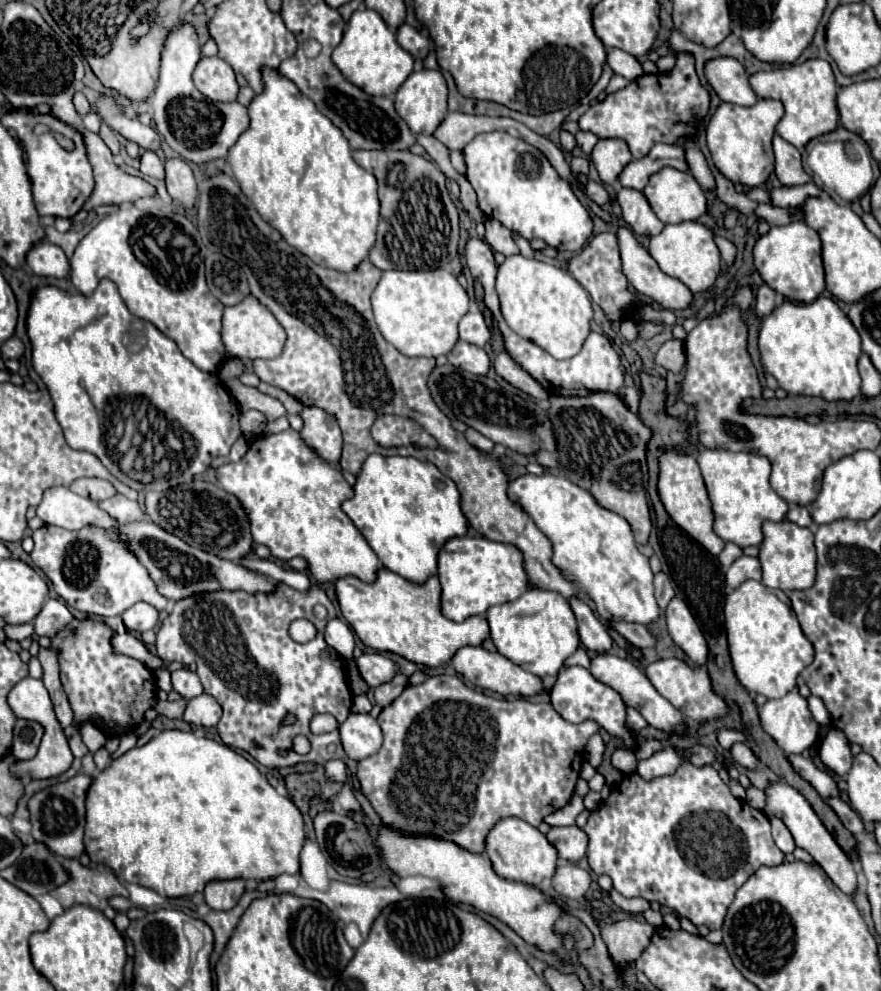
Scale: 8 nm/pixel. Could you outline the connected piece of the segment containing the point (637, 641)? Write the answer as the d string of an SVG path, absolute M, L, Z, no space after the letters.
M609 621L609 627L613 631L617 631L621 637L625 637L631 645L635 647L653 647L655 639L653 635L647 631L645 625L639 623L621 623L621 621Z

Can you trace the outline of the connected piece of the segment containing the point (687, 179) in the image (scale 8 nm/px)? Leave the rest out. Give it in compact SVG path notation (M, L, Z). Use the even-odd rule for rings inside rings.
M663 167L657 173L649 177L649 183L643 189L645 199L649 201L651 209L663 223L683 223L683 221L695 221L707 211L707 201L705 201L705 191L701 185L695 181L691 173L677 171L673 167Z

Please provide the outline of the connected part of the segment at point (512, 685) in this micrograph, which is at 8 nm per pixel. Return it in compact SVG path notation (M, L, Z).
M461 647L457 649L457 653L453 655L451 659L455 671L459 675L463 675L465 679L469 679L473 685L479 685L483 689L491 689L499 695L521 695L521 697L531 697L535 693L541 693L543 691L543 685L541 685L541 679L525 669L521 669L519 665L511 663L507 657L499 655L499 653L491 653L483 647Z

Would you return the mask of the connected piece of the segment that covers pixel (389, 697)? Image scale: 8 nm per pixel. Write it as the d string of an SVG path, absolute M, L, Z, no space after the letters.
M399 673L399 675L397 675L395 679L391 679L389 683L379 685L379 687L375 689L375 701L377 701L377 705L379 705L379 707L389 705L407 685L409 685L409 677L403 675L403 673Z

